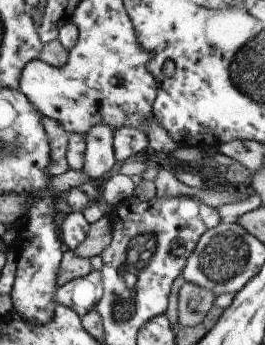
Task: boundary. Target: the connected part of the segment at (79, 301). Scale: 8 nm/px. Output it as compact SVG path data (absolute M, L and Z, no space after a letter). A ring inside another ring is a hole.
M92 270L88 275L73 279L60 286L55 295L55 302L71 307L82 317L94 310L103 296L103 279L101 271Z

